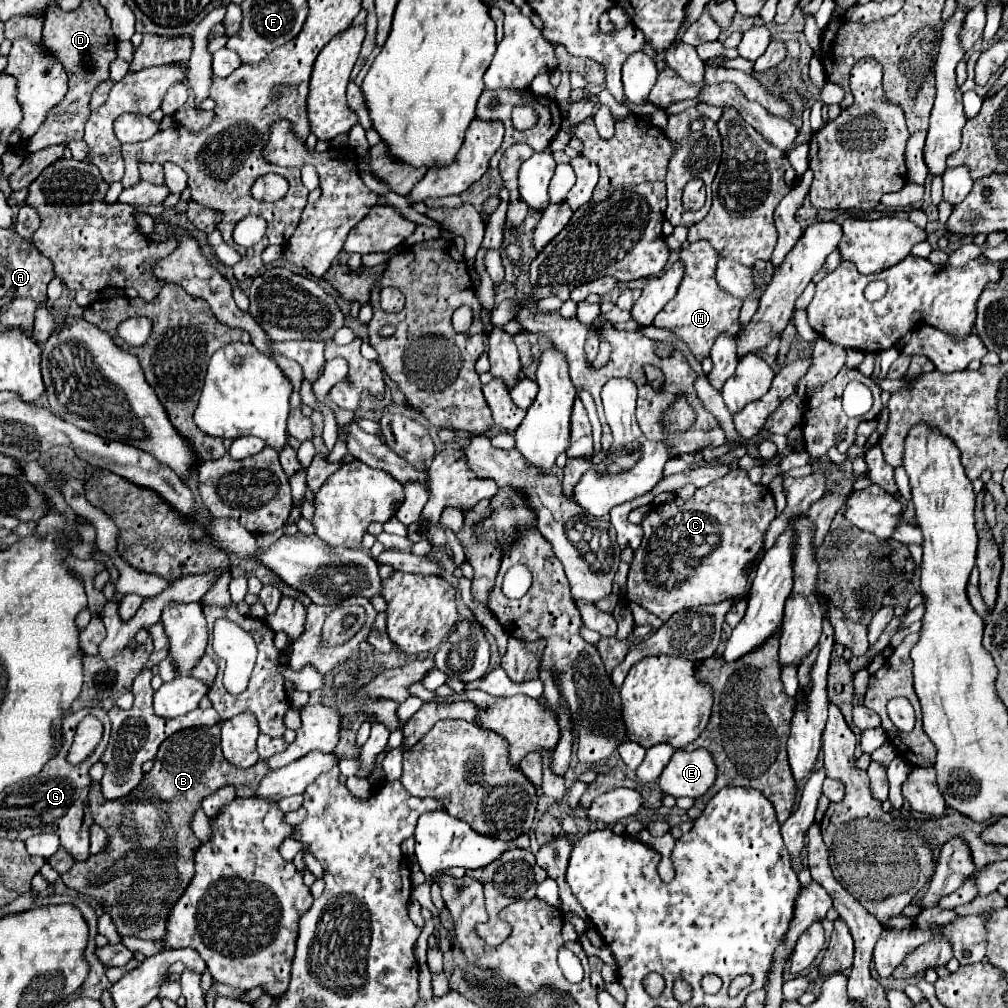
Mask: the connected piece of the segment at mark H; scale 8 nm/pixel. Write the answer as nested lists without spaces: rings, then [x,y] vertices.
[[[708,240],[692,242],[686,250],[680,250],[680,260],[686,266],[686,276],[678,288],[674,300],[670,300],[654,318],[654,326],[664,326],[674,330],[692,350],[692,354],[702,360],[710,354],[710,344],[714,344],[718,332],[738,332],[738,314],[742,308],[740,300],[724,300],[726,292],[720,290],[716,282],[716,262],[718,254]]]

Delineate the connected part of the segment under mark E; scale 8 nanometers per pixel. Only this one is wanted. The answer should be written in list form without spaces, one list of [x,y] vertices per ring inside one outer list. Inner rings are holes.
[[[696,748],[692,752],[676,750],[660,774],[658,782],[664,794],[674,798],[690,796],[698,798],[708,792],[716,780],[716,764],[712,752],[706,748]]]

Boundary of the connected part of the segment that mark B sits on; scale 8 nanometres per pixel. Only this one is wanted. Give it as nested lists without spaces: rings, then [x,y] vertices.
[[[220,724],[186,728],[182,732],[176,732],[174,736],[170,736],[162,742],[162,746],[158,748],[158,754],[154,758],[152,770],[142,778],[142,782],[128,796],[118,798],[118,800],[106,800],[102,796],[98,782],[90,788],[88,804],[90,804],[94,822],[106,830],[110,842],[104,852],[94,854],[84,862],[74,864],[62,876],[64,884],[82,894],[94,896],[100,904],[104,904],[108,914],[112,914],[112,920],[114,920],[120,936],[162,940],[166,912],[170,912],[170,904],[174,904],[174,900],[178,900],[178,896],[184,892],[186,884],[190,882],[190,876],[194,876],[194,852],[196,852],[200,840],[194,836],[194,832],[188,828],[188,824],[190,824],[194,810],[200,806],[200,800],[224,784],[236,784],[236,796],[242,796],[242,798],[254,796],[262,778],[268,772],[270,772],[270,766],[266,760],[258,760],[248,770],[238,770],[238,768],[230,766],[220,748]]]

